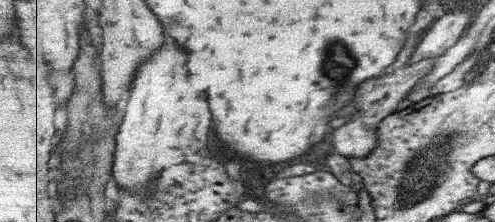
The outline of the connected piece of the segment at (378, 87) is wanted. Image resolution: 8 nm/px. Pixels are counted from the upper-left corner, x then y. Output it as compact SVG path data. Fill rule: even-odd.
M428 57L420 62L414 63L410 68L398 70L390 76L382 76L382 80L370 80L362 92L358 92L358 112L350 116L350 120L341 127L334 130L334 150L346 159L366 158L368 154L374 152L374 148L380 144L378 141L378 124L387 116L398 111L398 106L406 94L419 83L427 74L434 70L438 57Z

